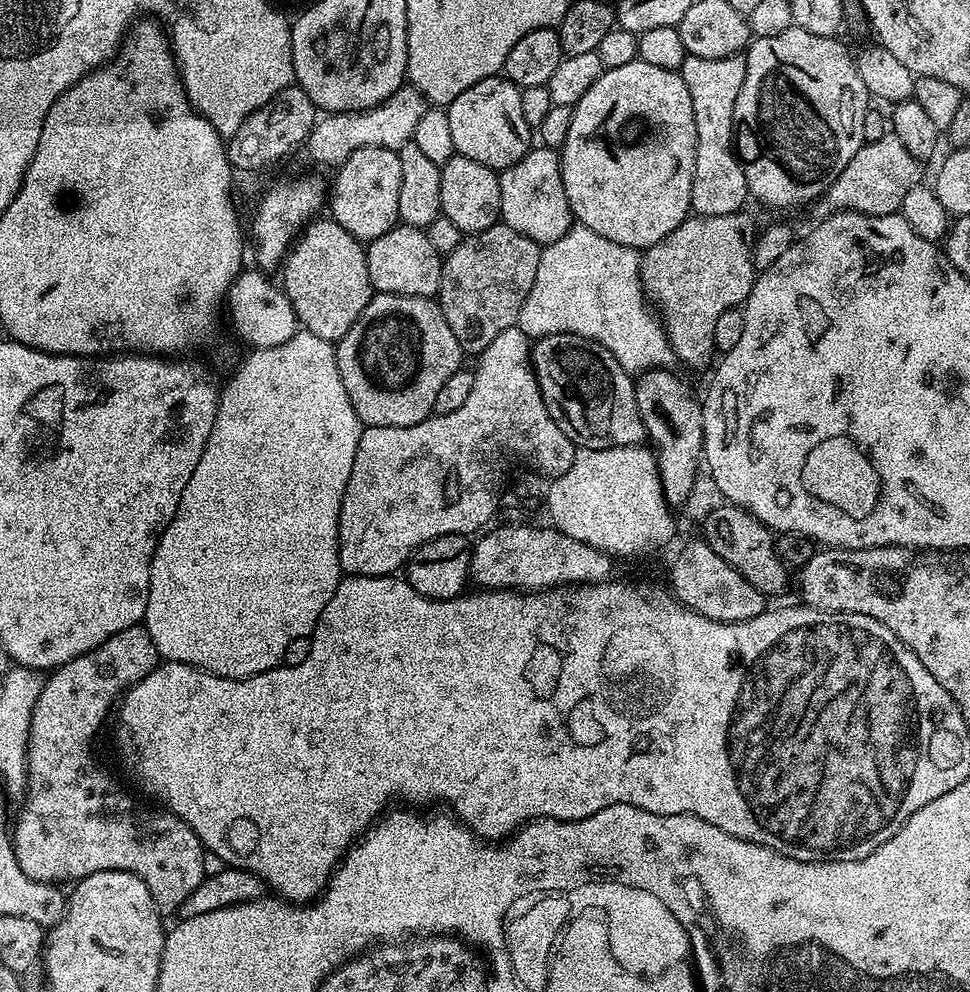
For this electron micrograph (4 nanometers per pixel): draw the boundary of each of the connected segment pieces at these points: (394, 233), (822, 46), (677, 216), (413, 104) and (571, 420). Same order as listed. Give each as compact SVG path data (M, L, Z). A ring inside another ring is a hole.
M400 224L382 234L382 238L367 241L366 270L370 270L370 282L377 293L432 298L440 291L442 253L430 246L430 238L425 229Z
M795 26L782 30L774 37L755 37L746 49L744 61L746 62L746 82L742 82L742 90L738 90L738 102L734 102L734 143L736 155L744 165L748 190L753 201L761 200L772 208L796 208L799 204L811 205L819 200L820 196L833 182L846 170L846 162L858 154L858 150L866 143L863 134L863 122L870 109L870 97L866 86L862 86L862 78L856 69L853 53L847 52L840 45L841 41L834 36L819 36L810 34L810 30L802 30Z
M637 58L634 62L626 62L626 66L606 68L604 73L582 94L582 98L572 105L570 130L566 134L566 142L558 149L560 153L560 169L562 170L562 186L566 186L566 198L570 202L573 217L584 224L594 234L602 234L602 238L610 238L610 242L618 242L622 246L630 246L643 250L662 242L670 230L674 230L688 219L692 212L692 187L694 186L694 158L696 157L696 127L694 126L694 102L690 102L690 90L686 90L686 82L679 72L662 70L658 66L650 66Z
M411 86L399 88L390 98L365 112L334 112L317 119L306 141L308 156L316 164L325 164L329 170L344 164L350 154L359 148L385 148L399 152L402 146L412 143L412 135L429 103L424 95Z
M551 332L535 341L532 368L550 418L554 418L558 430L562 430L577 449L602 450L645 443L633 377L606 346L582 338L577 332Z

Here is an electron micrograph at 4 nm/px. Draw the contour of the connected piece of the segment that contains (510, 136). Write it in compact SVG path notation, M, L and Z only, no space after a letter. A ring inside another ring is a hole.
M503 74L474 82L470 90L462 90L458 98L447 104L446 111L450 118L456 155L474 158L474 162L482 162L482 166L497 170L514 166L514 162L518 162L529 152L533 143L533 129L529 128L526 117L522 114L520 89Z

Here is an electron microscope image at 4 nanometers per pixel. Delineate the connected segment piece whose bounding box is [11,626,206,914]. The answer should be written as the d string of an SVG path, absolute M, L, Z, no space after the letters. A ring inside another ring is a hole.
M143 626L122 630L114 638L106 638L102 646L74 658L55 669L45 679L29 726L27 787L23 793L24 809L11 831L18 866L31 880L42 884L63 885L63 880L75 882L95 872L122 870L142 878L146 890L154 898L161 913L175 913L198 890L204 881L204 853L198 834L186 826L182 818L163 807L147 808L139 804L98 761L92 757L92 743L100 727L113 715L129 688L142 682L158 663L154 638Z

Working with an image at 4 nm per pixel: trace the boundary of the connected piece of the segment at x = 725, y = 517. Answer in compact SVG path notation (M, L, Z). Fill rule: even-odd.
M720 502L717 508L710 509L708 517L704 520L702 539L710 546L710 550L714 550L714 554L718 554L718 558L722 558L722 562L730 562L730 566L734 566L734 570L738 570L738 574L742 574L742 578L746 578L746 582L750 582L750 586L754 586L754 590L758 590L765 598L780 596L787 590L790 568L778 554L776 536L771 528L767 528L761 520L754 518L754 514L750 514L745 508Z

